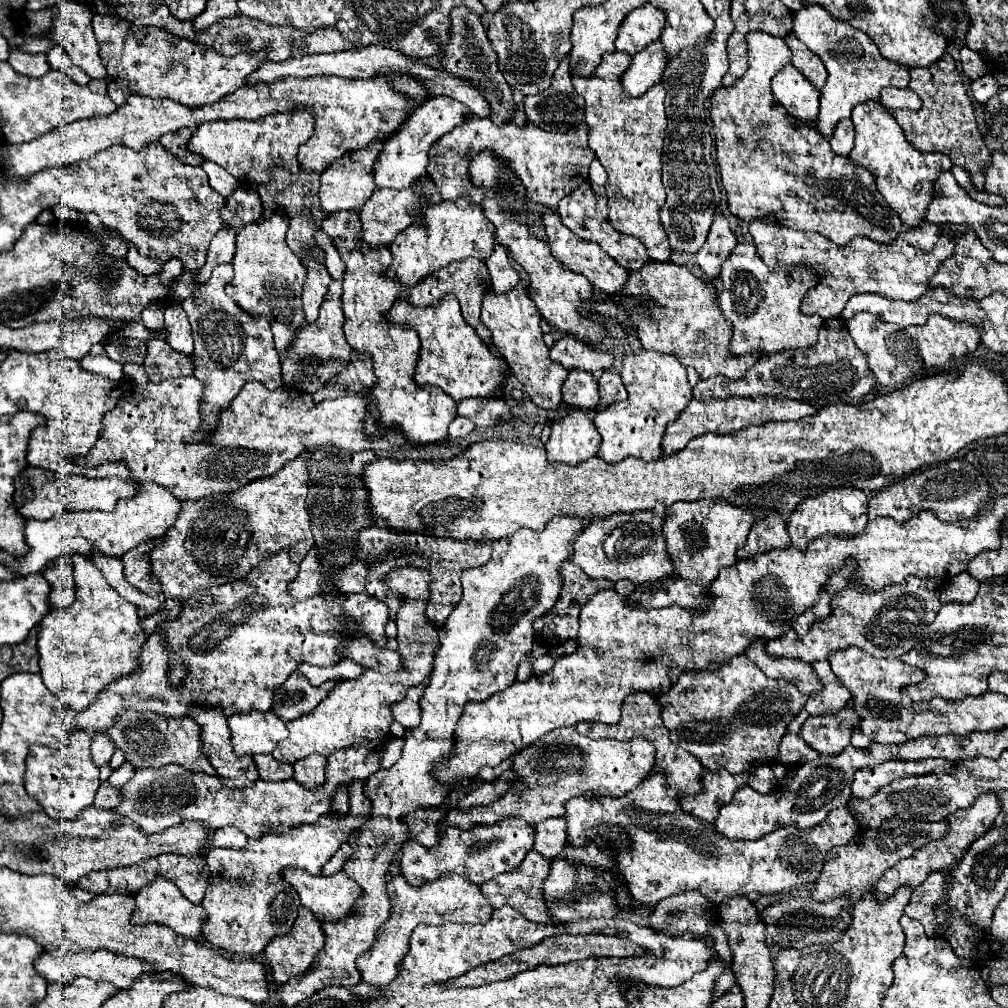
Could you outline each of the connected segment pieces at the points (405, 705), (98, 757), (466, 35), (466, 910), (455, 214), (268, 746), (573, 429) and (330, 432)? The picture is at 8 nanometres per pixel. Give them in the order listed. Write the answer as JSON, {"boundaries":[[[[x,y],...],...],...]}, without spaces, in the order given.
{"boundaries":[[[[422,682],[415,687],[409,688],[407,696],[391,706],[393,718],[397,722],[401,722],[405,728],[414,728],[420,723],[421,709],[419,706],[419,698],[423,695],[425,686],[425,682]]],[[[97,732],[97,734],[93,736],[91,754],[93,754],[93,758],[95,758],[95,762],[97,762],[99,766],[103,766],[105,762],[111,760],[113,750],[115,750],[115,744],[111,742],[109,736],[105,736],[105,732]]],[[[455,8],[455,12],[451,12],[451,22],[453,22],[451,44],[447,44],[447,48],[443,48],[443,58],[441,58],[445,70],[477,84],[477,88],[483,90],[483,94],[487,96],[487,100],[491,104],[491,120],[495,120],[497,124],[507,122],[509,120],[507,114],[511,114],[515,104],[513,104],[511,88],[497,68],[497,54],[491,48],[491,42],[485,34],[483,20],[479,20],[477,16],[471,16],[471,12],[467,12],[467,8]]],[[[397,874],[389,880],[387,894],[391,900],[391,916],[379,928],[381,932],[377,932],[373,946],[367,952],[363,952],[363,956],[359,956],[357,960],[361,978],[375,988],[385,988],[399,974],[397,966],[409,948],[409,936],[417,924],[433,924],[433,926],[445,922],[485,924],[493,912],[491,904],[481,894],[481,888],[477,884],[471,884],[471,880],[455,874],[443,874],[441,878],[425,882],[421,886],[413,886],[405,880],[405,876]]],[[[455,200],[455,202],[441,202],[441,204],[431,204],[425,210],[423,216],[425,226],[411,224],[407,226],[397,240],[393,240],[393,246],[389,248],[393,254],[393,266],[387,272],[387,278],[399,280],[401,290],[399,290],[399,300],[409,300],[409,292],[431,272],[449,266],[455,260],[465,260],[465,258],[479,258],[487,260],[497,244],[495,240],[495,228],[487,220],[483,208],[477,204],[467,204],[465,200]]],[[[249,712],[235,714],[229,720],[231,744],[237,756],[271,754],[283,738],[287,738],[287,726],[275,712]]],[[[573,408],[563,412],[551,424],[551,438],[545,444],[549,462],[579,464],[597,454],[601,444],[601,434],[593,418],[581,410]]],[[[185,376],[185,378],[167,378],[161,384],[139,384],[127,392],[123,392],[123,400],[117,402],[117,406],[105,414],[103,418],[103,430],[99,434],[99,440],[91,448],[91,452],[83,458],[77,458],[75,464],[83,468],[97,468],[105,462],[123,462],[127,470],[131,472],[131,478],[139,480],[153,480],[167,488],[177,500],[201,500],[201,498],[211,498],[217,494],[231,494],[245,484],[273,476],[279,472],[289,460],[297,458],[301,452],[317,448],[321,444],[329,446],[339,446],[343,450],[393,450],[401,448],[407,444],[403,440],[401,432],[395,432],[391,428],[383,428],[383,436],[379,438],[367,438],[363,432],[363,422],[367,418],[367,412],[377,420],[375,416],[375,402],[371,400],[369,404],[361,396],[343,396],[343,398],[333,398],[333,400],[323,400],[315,402],[313,394],[303,392],[299,388],[289,388],[285,390],[283,386],[275,390],[267,390],[259,382],[245,384],[241,392],[235,396],[229,408],[219,412],[217,426],[213,432],[205,436],[205,440],[197,442],[185,442],[187,436],[193,436],[199,432],[203,426],[203,414],[201,414],[201,396],[203,396],[203,384],[195,376]]]]}

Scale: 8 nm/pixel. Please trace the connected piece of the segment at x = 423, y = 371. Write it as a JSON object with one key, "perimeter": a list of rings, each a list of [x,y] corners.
{"perimeter":[[[445,296],[439,306],[431,306],[431,308],[415,308],[409,302],[399,304],[395,300],[391,310],[387,310],[385,318],[395,326],[405,326],[415,330],[421,340],[419,360],[413,374],[417,386],[425,386],[425,384],[439,386],[453,400],[489,398],[495,396],[495,388],[509,374],[505,360],[493,356],[487,344],[463,320],[455,296]]]}

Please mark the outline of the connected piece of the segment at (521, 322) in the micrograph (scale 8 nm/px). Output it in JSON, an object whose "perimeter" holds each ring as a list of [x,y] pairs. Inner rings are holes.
{"perimeter":[[[517,282],[517,286],[511,288],[509,292],[495,292],[491,286],[485,286],[481,320],[491,330],[493,344],[505,356],[511,374],[523,384],[525,394],[539,408],[547,408],[547,410],[559,408],[561,384],[567,376],[567,370],[559,368],[559,364],[551,364],[549,360],[549,348],[543,342],[543,332],[539,326],[541,316],[533,300],[529,298],[529,286],[525,282]]]}

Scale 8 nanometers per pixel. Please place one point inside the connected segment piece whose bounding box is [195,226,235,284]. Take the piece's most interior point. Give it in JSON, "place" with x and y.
{"place":[222,249]}

